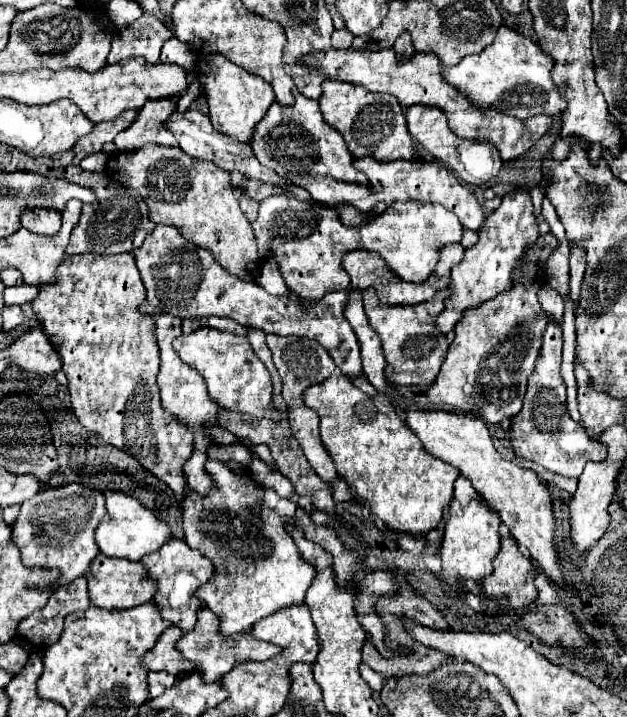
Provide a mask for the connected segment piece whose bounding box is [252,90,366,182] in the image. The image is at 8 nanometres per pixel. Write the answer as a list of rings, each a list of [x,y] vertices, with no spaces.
[[[294,90],[294,98],[296,102],[292,106],[280,106],[274,100],[268,114],[256,124],[256,134],[252,140],[254,156],[278,176],[312,174],[332,176],[342,182],[366,182],[366,176],[354,170],[344,138],[324,122],[318,102],[304,98],[298,90]]]

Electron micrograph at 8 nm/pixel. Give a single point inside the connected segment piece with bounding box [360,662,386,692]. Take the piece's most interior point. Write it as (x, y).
(373, 679)

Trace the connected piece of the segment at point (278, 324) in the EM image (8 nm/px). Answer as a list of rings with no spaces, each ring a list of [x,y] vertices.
[[[156,226],[144,240],[144,244],[140,248],[136,248],[134,252],[136,258],[136,266],[140,270],[142,282],[146,286],[148,292],[148,302],[158,310],[158,312],[166,312],[178,318],[202,318],[202,316],[226,316],[236,320],[242,326],[248,328],[260,328],[266,334],[280,334],[280,336],[304,336],[304,338],[312,338],[318,340],[328,354],[332,356],[332,360],[336,362],[336,366],[342,370],[342,374],[346,376],[360,376],[362,374],[362,364],[360,364],[360,348],[358,348],[358,340],[354,330],[350,328],[350,324],[344,318],[344,308],[346,308],[346,296],[348,292],[340,290],[340,292],[330,292],[326,294],[320,302],[314,302],[310,306],[310,310],[304,310],[304,306],[300,306],[300,298],[292,298],[290,294],[284,296],[272,296],[268,294],[264,288],[260,288],[256,282],[248,282],[248,280],[240,280],[232,274],[228,274],[218,262],[216,258],[208,252],[208,250],[200,250],[198,246],[194,246],[192,242],[186,242],[182,238],[182,234],[174,228],[174,226]]]

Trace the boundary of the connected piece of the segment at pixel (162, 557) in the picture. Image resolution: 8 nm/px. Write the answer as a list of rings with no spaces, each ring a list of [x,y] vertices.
[[[170,538],[160,550],[146,554],[146,558],[142,558],[142,564],[148,568],[148,574],[158,580],[158,592],[154,596],[154,602],[162,618],[178,626],[182,632],[190,632],[196,624],[196,610],[204,608],[204,602],[200,602],[196,590],[208,580],[212,580],[214,574],[212,562],[198,554],[196,550],[192,550],[184,540]]]

